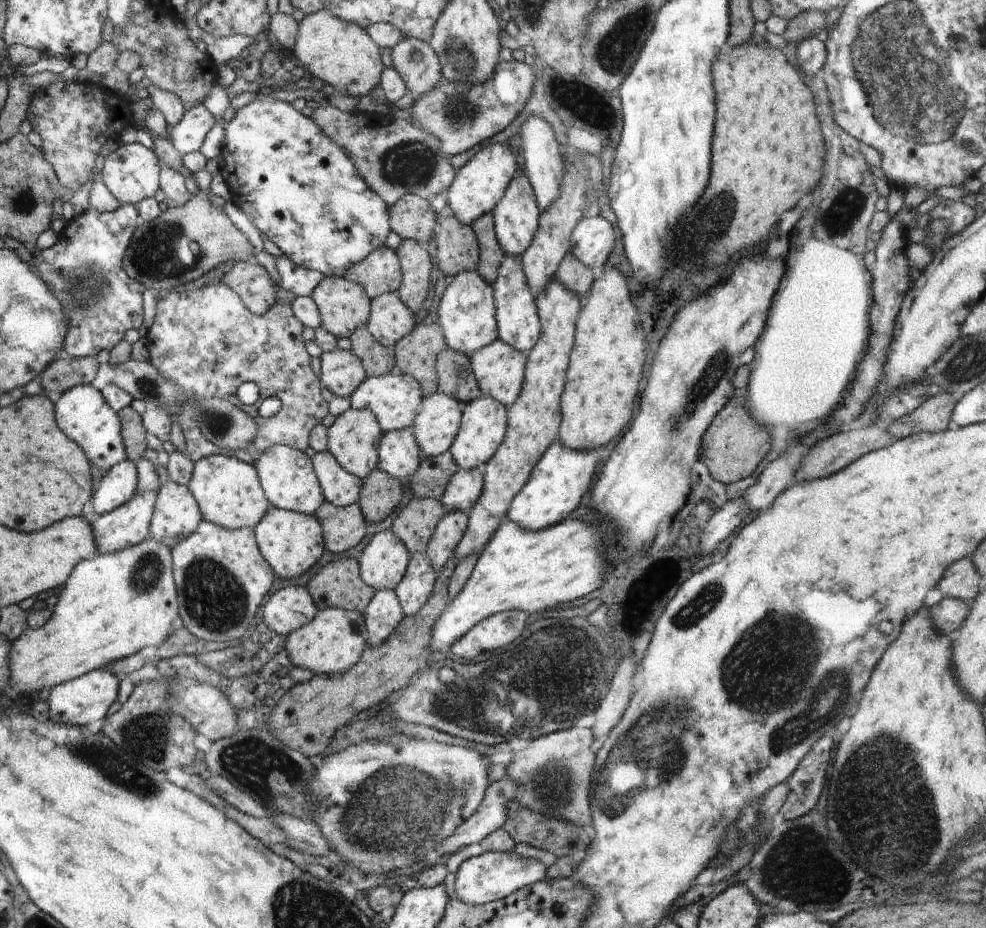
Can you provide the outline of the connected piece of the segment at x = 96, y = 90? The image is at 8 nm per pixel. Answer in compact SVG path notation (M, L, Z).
M52 82L48 87L38 87L34 98L30 101L26 119L32 125L33 130L40 134L41 148L46 153L46 159L54 166L59 179L66 188L72 188L74 192L84 186L88 186L89 178L94 172L96 158L102 145L107 141L104 138L104 118L108 118L108 110L102 108L102 102L110 100L110 90L96 83L79 82Z

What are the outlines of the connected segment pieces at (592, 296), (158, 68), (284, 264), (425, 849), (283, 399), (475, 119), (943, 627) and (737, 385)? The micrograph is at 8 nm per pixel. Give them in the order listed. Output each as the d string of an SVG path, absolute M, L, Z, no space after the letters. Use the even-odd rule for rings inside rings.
M606 264L602 277L590 288L575 326L575 341L569 356L566 386L560 397L562 420L557 440L572 450L590 451L605 446L630 422L634 398L646 360L642 320L630 302L622 272Z
M166 1L158 4L149 2L148 10L133 13L122 27L114 26L114 38L111 42L120 52L126 50L138 52L141 60L137 71L140 72L142 67L152 85L176 94L186 111L202 104L219 79L217 73L219 66L210 55L196 47L188 35L184 20L174 14L172 5Z
M284 255L277 258L276 270L280 274L279 288L284 288L296 296L311 296L316 285L324 278L321 272L296 266Z
M400 736L392 742L352 744L346 750L325 756L320 768L316 768L310 782L312 795L318 800L318 812L313 821L324 838L328 838L334 850L334 860L345 866L356 866L364 876L391 874L415 866L420 858L454 834L461 822L478 810L491 783L488 780L488 759L477 750L418 737Z
M212 284L190 292L168 292L166 296L158 298L156 303L156 316L154 324L148 329L145 336L148 342L149 362L164 376L165 380L170 380L178 388L184 388L186 396L194 394L194 400L186 402L186 408L176 416L176 422L180 424L186 443L186 452L195 462L207 456L220 455L222 448L208 442L198 426L196 414L188 406L196 406L202 400L208 398L224 398L228 402L244 410L246 414L252 416L252 420L258 426L256 438L246 446L244 450L236 450L234 456L242 462L256 464L260 455L274 445L286 445L304 452L309 446L309 434L317 424L322 422L322 418L328 414L328 403L322 398L320 390L323 387L321 380L312 372L310 368L310 355L305 347L305 340L302 332L304 325L294 316L290 303L277 302L267 313L263 315L252 314L242 299L226 284ZM246 381L252 381L258 385L260 400L274 397L281 402L281 410L271 417L262 417L258 413L260 404L256 402L252 406L242 404L237 397L236 390Z
M503 61L492 78L484 84L460 84L442 79L442 84L417 98L410 109L413 122L440 140L440 150L448 157L466 152L480 142L502 132L532 96L534 72L528 61Z
M944 597L929 608L928 614L930 614L932 622L936 624L936 628L940 628L940 631L947 635L964 624L964 620L970 614L970 607L962 600Z
M751 364L739 366L736 369L734 380L734 396L716 414L710 426L702 437L699 460L708 467L710 476L724 484L732 484L748 478L772 446L770 431L759 424L756 418L750 416L746 410L746 395L748 392L748 381L751 373Z

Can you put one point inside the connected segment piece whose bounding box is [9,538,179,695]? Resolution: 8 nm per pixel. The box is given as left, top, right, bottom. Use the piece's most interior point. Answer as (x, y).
(112, 606)

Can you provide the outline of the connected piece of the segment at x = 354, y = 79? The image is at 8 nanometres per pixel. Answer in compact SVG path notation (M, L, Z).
M328 10L304 16L298 25L298 34L292 50L310 77L320 78L337 93L364 97L377 88L385 66L380 59L379 46L358 24L344 22Z

